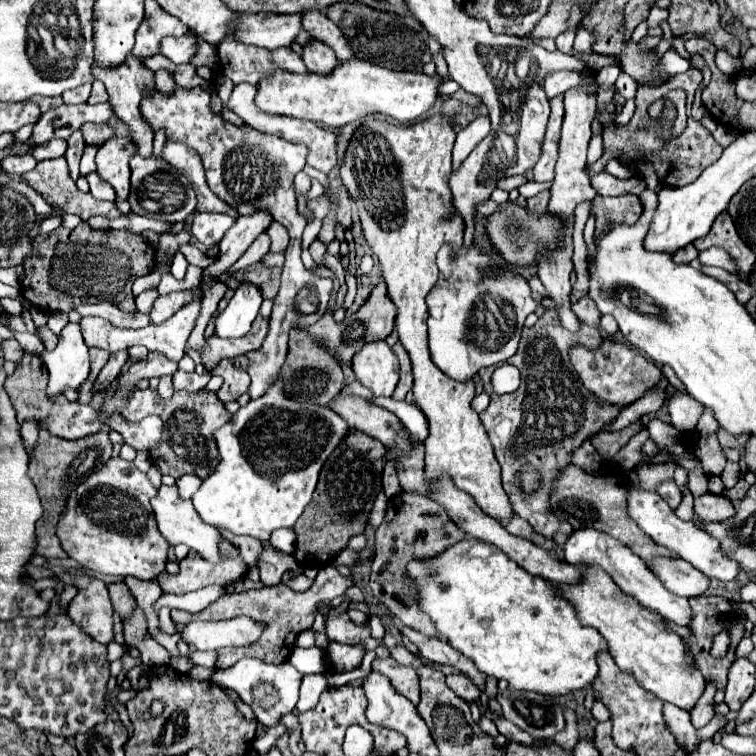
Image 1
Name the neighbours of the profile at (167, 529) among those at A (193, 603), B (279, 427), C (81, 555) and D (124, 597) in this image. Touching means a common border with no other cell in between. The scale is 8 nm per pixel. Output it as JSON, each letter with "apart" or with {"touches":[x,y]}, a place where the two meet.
{"A":"apart","B":{"touches":[202,518]},"C":{"touches":[156,520]},"D":"apart"}

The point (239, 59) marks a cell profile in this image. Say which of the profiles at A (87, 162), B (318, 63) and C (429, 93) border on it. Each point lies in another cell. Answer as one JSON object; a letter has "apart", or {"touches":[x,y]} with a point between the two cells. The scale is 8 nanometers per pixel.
{"A":"apart","B":{"touches":[304,63]},"C":{"touches":[284,71]}}

